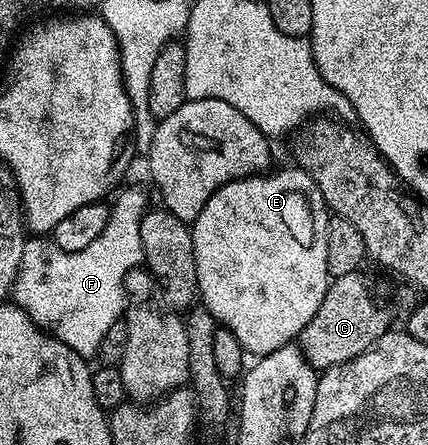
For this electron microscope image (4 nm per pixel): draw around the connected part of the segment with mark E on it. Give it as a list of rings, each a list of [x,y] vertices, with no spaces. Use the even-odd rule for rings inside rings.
[[[297,166],[282,168],[279,172],[274,171],[270,170],[265,174],[245,176],[220,186],[220,190],[216,190],[212,194],[212,198],[208,198],[204,210],[200,210],[200,214],[192,222],[196,278],[198,279],[198,296],[200,297],[201,307],[208,309],[212,318],[217,320],[221,327],[232,330],[232,334],[236,334],[236,342],[240,342],[242,349],[254,358],[267,356],[272,354],[272,350],[280,350],[285,344],[297,341],[298,335],[304,330],[304,326],[308,326],[308,322],[312,322],[312,314],[316,314],[316,310],[320,310],[320,302],[324,302],[324,294],[332,279],[328,270],[328,238],[326,237],[332,216],[316,186],[316,182],[303,168]]]

